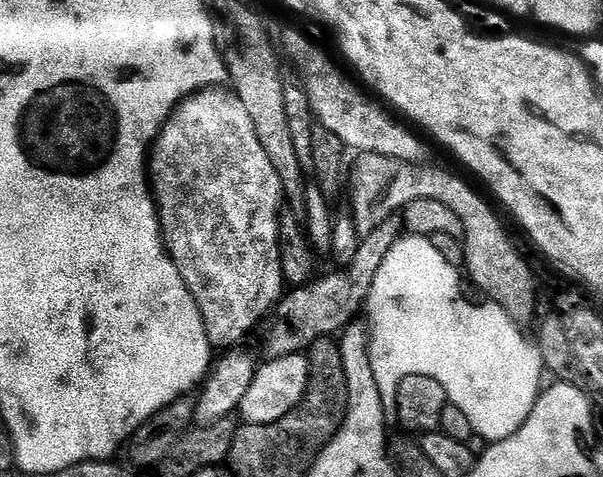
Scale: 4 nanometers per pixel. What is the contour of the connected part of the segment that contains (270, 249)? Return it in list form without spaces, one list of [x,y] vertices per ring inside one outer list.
[[[201,90],[192,93],[189,99],[181,100],[152,141],[152,157],[146,163],[146,179],[160,219],[164,250],[178,270],[182,282],[186,282],[190,294],[196,299],[208,338],[218,350],[222,350],[222,342],[239,345],[243,336],[251,333],[255,324],[269,315],[264,308],[250,306],[252,310],[248,310],[248,306],[242,306],[246,316],[240,318],[244,324],[205,324],[208,320],[208,300],[216,302],[216,298],[220,298],[220,306],[224,306],[226,314],[236,310],[234,300],[226,304],[226,294],[230,292],[222,286],[226,286],[226,282],[230,284],[234,274],[240,274],[244,268],[244,258],[280,258],[280,206],[284,195],[278,174],[274,166],[270,166],[270,158],[266,158],[266,150],[262,150],[254,136],[250,116],[245,113],[233,91],[220,91],[224,90]]]

